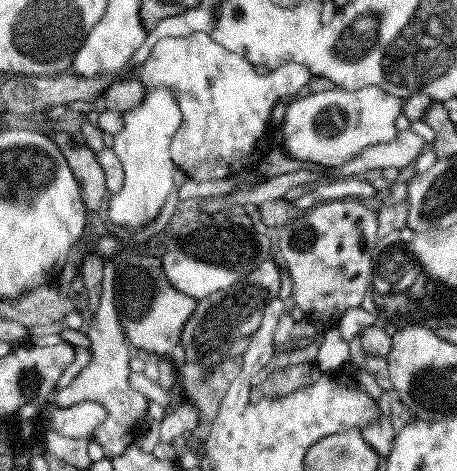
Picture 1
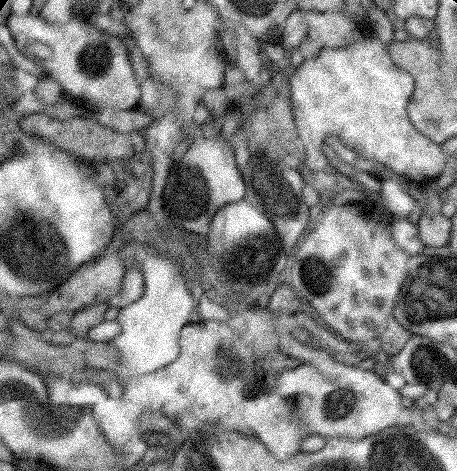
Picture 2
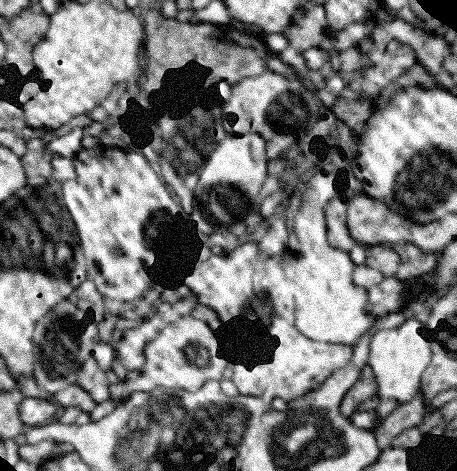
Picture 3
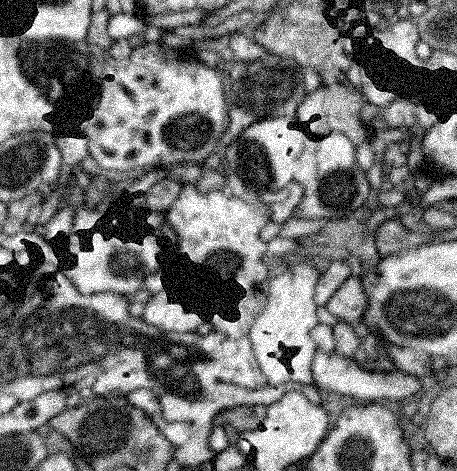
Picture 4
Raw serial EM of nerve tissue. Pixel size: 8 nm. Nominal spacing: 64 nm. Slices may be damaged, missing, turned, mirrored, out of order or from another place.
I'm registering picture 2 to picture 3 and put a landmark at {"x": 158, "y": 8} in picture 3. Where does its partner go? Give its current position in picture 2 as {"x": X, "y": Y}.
{"x": 273, "y": 74}

